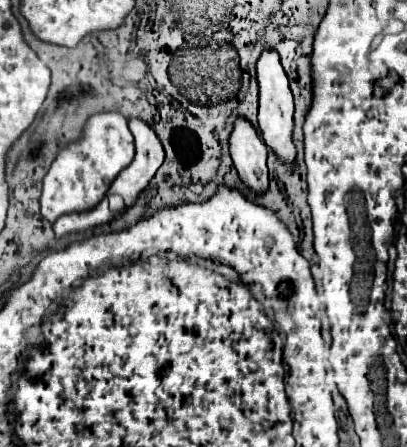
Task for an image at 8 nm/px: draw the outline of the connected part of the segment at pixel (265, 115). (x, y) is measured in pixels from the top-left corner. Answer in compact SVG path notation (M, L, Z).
M263 50L257 60L257 82L259 82L259 128L265 144L283 160L285 164L295 164L295 144L291 140L293 132L293 94L289 90L287 74L281 66L279 54L275 50Z

